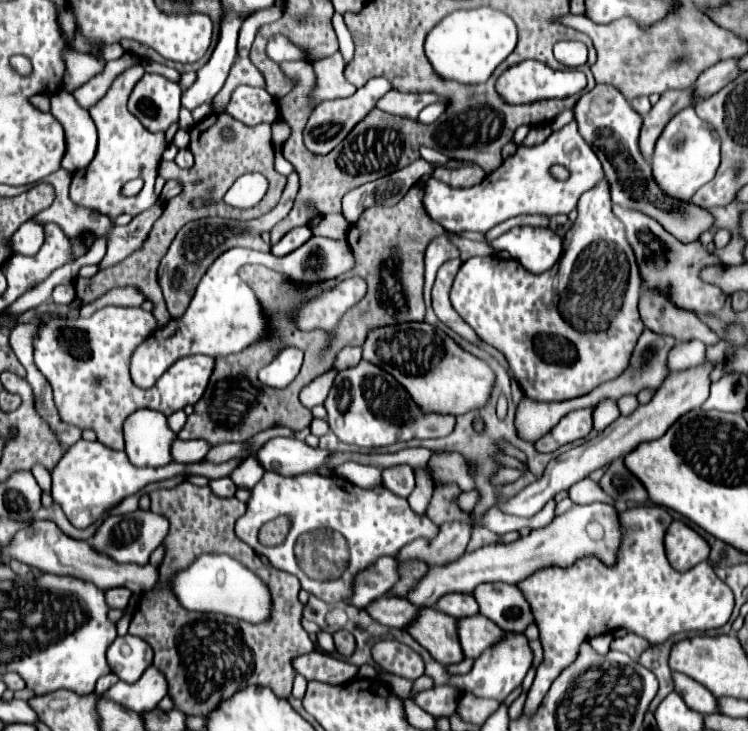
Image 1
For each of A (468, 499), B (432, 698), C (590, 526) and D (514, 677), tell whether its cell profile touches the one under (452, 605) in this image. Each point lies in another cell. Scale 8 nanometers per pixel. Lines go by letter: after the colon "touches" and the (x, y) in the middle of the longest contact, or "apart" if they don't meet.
A: apart
B: apart
C: touches (451, 593)
D: apart

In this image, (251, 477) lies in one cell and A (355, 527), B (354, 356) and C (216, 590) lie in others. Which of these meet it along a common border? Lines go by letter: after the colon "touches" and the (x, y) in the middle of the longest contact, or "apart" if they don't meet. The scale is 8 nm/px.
A: touches (258, 481)
B: apart
C: apart

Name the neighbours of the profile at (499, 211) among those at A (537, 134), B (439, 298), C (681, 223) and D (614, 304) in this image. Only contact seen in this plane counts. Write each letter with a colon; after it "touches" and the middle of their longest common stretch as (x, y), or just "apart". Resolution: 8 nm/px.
A: touches (537, 143)
B: apart
C: touches (591, 148)
D: touches (587, 192)

